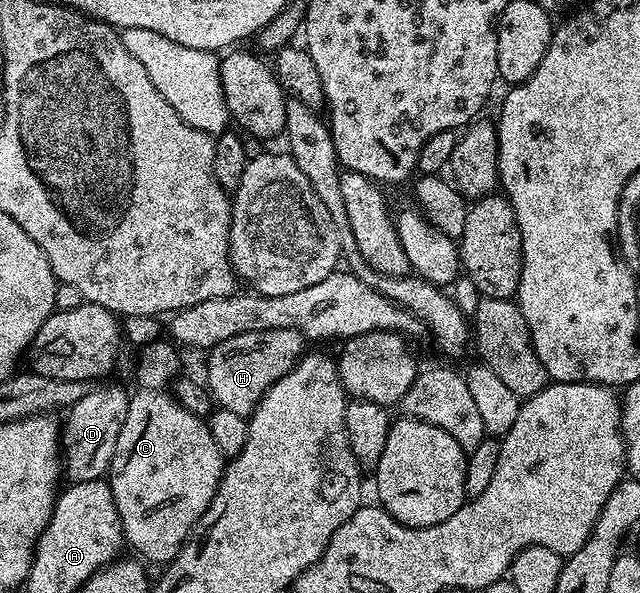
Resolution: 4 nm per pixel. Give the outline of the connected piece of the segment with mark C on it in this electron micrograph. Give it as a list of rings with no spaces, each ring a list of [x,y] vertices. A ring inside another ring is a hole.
[[[153,340],[143,345],[137,356],[137,384],[141,389],[132,393],[127,422],[123,422],[123,430],[119,430],[119,442],[115,442],[115,454],[107,473],[126,545],[130,549],[133,547],[138,552],[134,553],[142,561],[160,566],[169,565],[181,553],[193,527],[211,506],[227,463],[219,446],[215,446],[215,438],[211,438],[208,423],[202,417],[191,414],[191,410],[173,399],[172,391],[166,390],[182,368],[181,360],[177,357],[178,345],[165,340]]]

